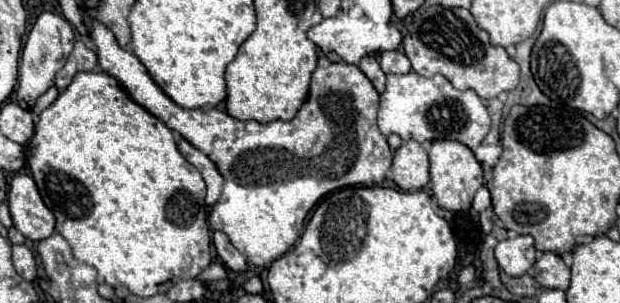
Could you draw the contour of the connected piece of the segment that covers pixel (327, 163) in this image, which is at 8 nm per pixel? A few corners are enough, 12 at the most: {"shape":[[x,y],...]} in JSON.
{"shape":[[88,19],[98,65],[224,177],[210,227],[282,257],[334,189],[382,185],[380,93],[316,67],[290,121],[182,109]]}

